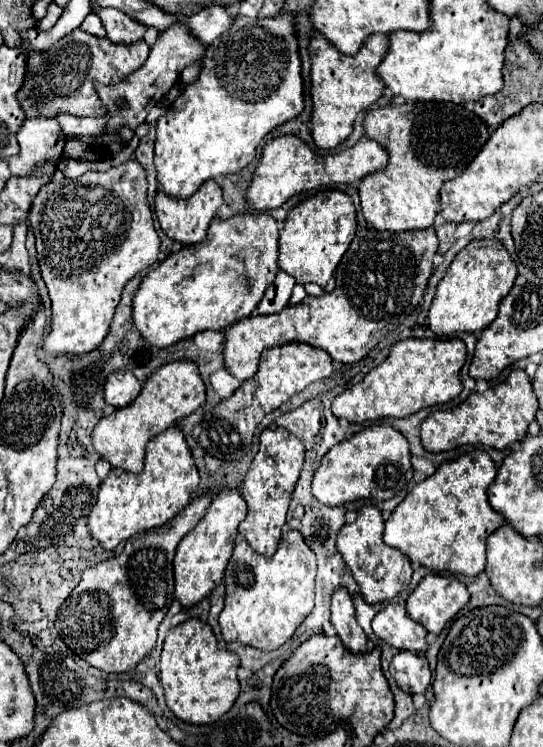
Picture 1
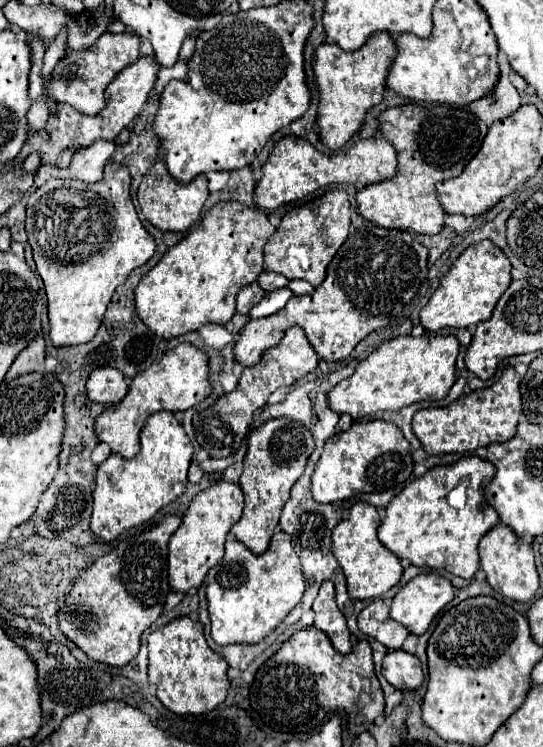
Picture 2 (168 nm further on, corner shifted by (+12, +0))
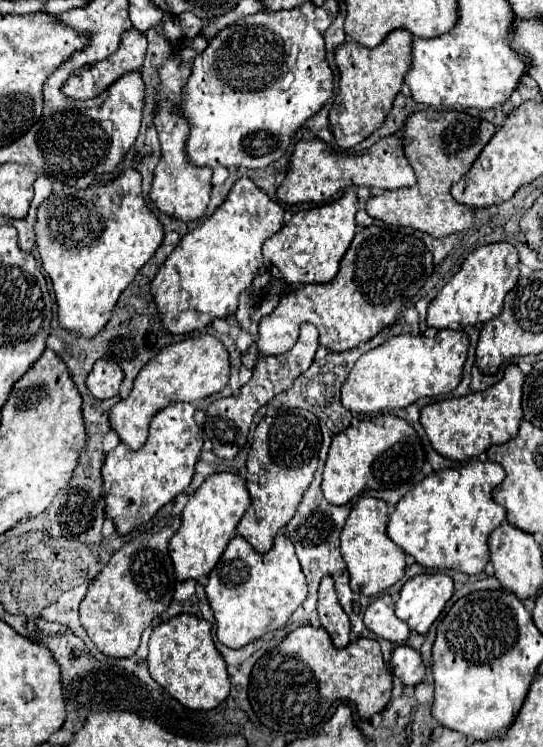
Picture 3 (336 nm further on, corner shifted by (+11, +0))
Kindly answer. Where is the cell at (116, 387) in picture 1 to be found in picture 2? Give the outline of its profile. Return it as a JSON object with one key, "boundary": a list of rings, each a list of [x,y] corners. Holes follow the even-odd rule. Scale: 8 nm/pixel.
{"boundary":[[[98,368],[98,370],[94,370],[90,374],[88,382],[86,382],[86,388],[88,388],[88,398],[92,402],[108,404],[108,406],[118,404],[128,392],[126,378],[116,368]]]}

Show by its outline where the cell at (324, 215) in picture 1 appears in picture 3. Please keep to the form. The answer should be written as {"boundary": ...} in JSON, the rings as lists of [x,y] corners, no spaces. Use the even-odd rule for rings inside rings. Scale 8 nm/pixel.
{"boundary":[[[353,188],[335,202],[293,214],[293,218],[263,244],[265,266],[271,276],[293,286],[333,280],[339,272],[339,262],[355,236],[355,214],[357,194]]]}

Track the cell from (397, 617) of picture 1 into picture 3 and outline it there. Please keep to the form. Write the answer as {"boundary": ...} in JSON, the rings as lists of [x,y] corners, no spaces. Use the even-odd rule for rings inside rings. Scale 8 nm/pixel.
{"boundary":[[[381,594],[367,606],[365,626],[393,644],[409,640],[409,626],[395,616],[395,602],[391,594]]]}

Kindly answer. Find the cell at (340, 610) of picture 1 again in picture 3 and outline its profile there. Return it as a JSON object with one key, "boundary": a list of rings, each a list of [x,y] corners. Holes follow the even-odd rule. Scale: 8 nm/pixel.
{"boundary":[[[325,576],[319,584],[319,602],[317,602],[317,612],[321,626],[329,632],[333,644],[337,648],[345,648],[349,644],[349,616],[341,608],[335,588],[333,588],[333,578]]]}

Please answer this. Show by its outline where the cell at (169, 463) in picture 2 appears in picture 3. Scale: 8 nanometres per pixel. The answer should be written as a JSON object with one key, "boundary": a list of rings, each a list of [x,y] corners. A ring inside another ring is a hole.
{"boundary":[[[185,402],[165,406],[153,416],[149,438],[141,450],[133,452],[121,442],[105,456],[105,514],[115,522],[119,534],[129,534],[133,528],[149,522],[161,506],[173,502],[173,498],[185,492],[191,484],[193,468],[203,448],[203,438],[193,418],[195,410],[197,406]]]}

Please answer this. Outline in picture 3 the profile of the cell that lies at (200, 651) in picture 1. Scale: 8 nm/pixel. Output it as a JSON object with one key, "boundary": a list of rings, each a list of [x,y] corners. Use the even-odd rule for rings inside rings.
{"boundary":[[[177,614],[169,618],[167,622],[161,622],[153,628],[149,638],[149,672],[155,682],[163,686],[165,692],[169,692],[175,700],[179,700],[183,706],[193,710],[211,710],[219,706],[229,696],[229,676],[227,676],[227,664],[223,656],[217,652],[211,636],[211,624],[195,614]]]}

